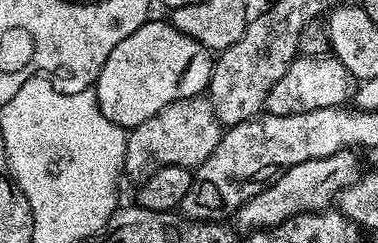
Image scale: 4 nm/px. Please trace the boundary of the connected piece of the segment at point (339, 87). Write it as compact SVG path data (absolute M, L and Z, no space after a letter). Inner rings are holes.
M332 54L323 56L298 55L289 69L273 86L265 98L264 111L270 116L303 114L307 110L340 108L354 95L355 77Z

